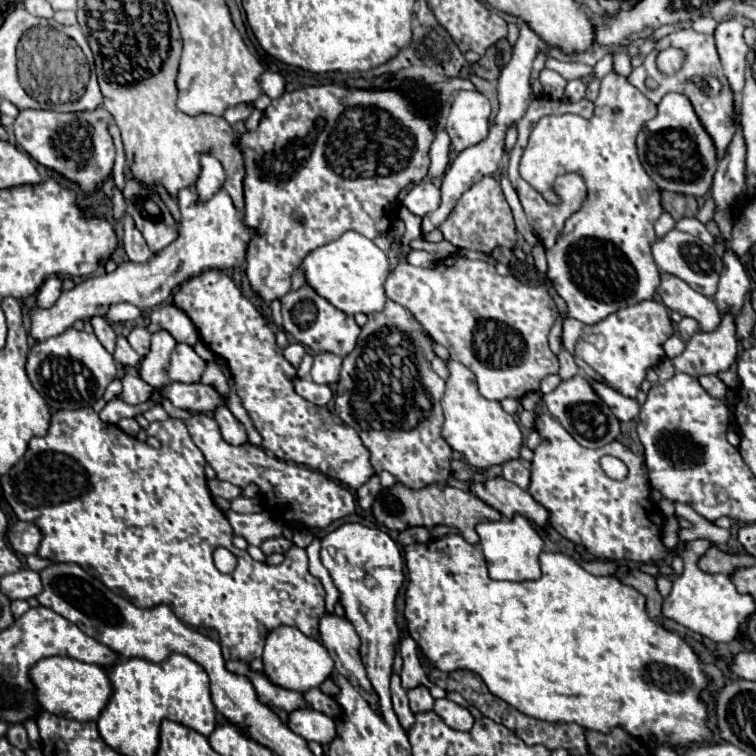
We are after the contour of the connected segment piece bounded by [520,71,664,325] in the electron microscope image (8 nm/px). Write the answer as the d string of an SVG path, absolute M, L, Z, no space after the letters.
M610 71L600 85L600 93L594 101L592 119L566 115L548 115L538 121L530 133L530 141L524 149L524 161L520 161L520 175L534 187L544 189L544 181L554 181L562 173L580 173L588 187L588 199L584 207L576 211L566 223L552 249L546 251L548 279L558 295L566 301L566 317L574 317L582 323L598 323L620 307L636 305L644 299L652 299L660 285L658 265L652 257L652 243L656 241L654 223L664 213L660 205L660 189L644 171L636 153L636 135L642 125L656 115L656 103L642 95L626 77Z

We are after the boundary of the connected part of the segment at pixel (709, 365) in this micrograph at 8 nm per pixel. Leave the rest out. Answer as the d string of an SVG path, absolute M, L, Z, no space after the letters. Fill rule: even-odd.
M724 313L722 323L712 333L698 331L688 343L682 355L674 359L674 367L680 373L700 377L726 371L738 355L738 339L734 315Z

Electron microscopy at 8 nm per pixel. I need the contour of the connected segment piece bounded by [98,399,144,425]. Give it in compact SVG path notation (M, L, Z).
M112 399L112 401L108 401L106 403L106 407L98 413L98 417L104 421L104 423L118 423L120 419L124 419L124 417L136 417L136 415L140 415L140 413L144 413L144 407L142 405L128 405L128 403L124 403L124 401L120 401L120 399Z

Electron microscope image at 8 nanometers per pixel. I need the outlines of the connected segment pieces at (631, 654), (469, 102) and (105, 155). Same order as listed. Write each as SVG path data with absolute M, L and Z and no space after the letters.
M448 535L444 539L432 539L426 545L408 545L404 547L406 553L406 567L408 567L408 585L406 585L406 607L404 615L408 621L408 633L412 639L416 639L420 651L426 655L426 659L438 667L440 671L456 671L456 669L468 669L482 677L488 691L520 713L534 717L538 721L548 723L578 723L588 731L600 731L610 733L614 727L622 727L628 735L638 739L652 739L656 745L670 743L674 749L688 747L690 743L710 743L712 731L708 729L708 707L700 699L700 693L708 687L710 679L702 669L702 663L698 655L692 651L692 647L678 635L662 625L654 623L646 613L646 597L636 591L630 585L624 585L618 577L594 577L586 569L582 569L572 557L564 553L542 553L540 565L542 565L542 577L538 581L522 581L522 583L508 583L508 581L492 581L488 579L486 559L480 549L466 543L460 535Z
M458 91L454 95L444 127L450 137L450 149L460 153L484 141L490 129L490 113L490 101L482 93Z
M98 107L94 111L82 113L56 113L56 111L36 111L24 109L14 119L16 143L40 165L56 171L64 179L78 185L86 195L94 193L112 173L116 147L108 125L112 115Z

